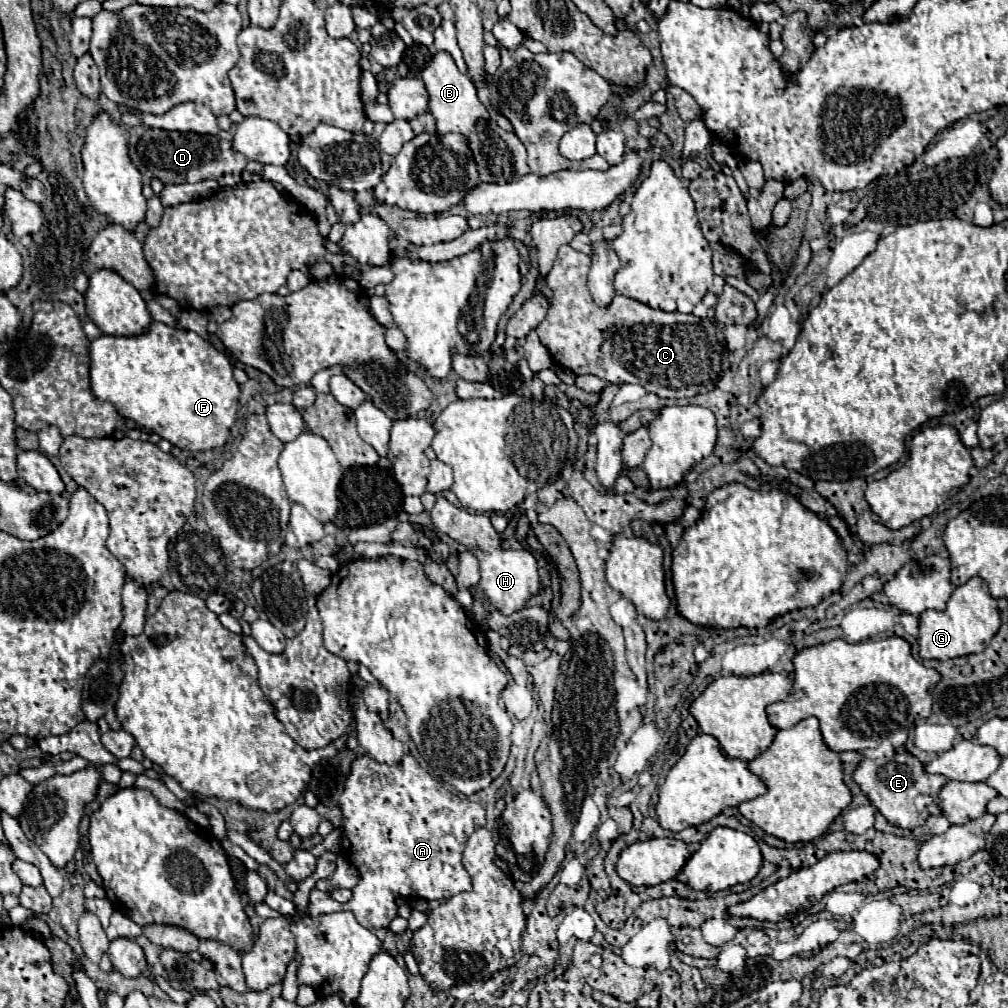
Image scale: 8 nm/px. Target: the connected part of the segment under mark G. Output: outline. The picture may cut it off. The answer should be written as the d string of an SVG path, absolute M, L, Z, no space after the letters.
M973 577L969 579L965 585L959 585L953 595L947 601L945 611L923 611L923 615L919 615L919 655L921 659L953 659L953 657L963 657L963 655L971 655L971 653L981 653L989 641L993 639L993 635L997 633L1001 625L999 619L999 609L997 609L997 601L989 595L987 591L987 583L981 577Z

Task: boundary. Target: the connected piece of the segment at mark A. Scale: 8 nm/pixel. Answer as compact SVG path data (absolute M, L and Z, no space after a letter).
M357 753L355 763L345 781L345 791L339 797L339 809L343 813L343 849L349 861L359 869L359 883L353 889L353 897L347 903L335 901L328 893L311 889L307 915L317 917L321 913L351 911L357 921L367 929L389 927L397 913L397 897L421 897L427 901L451 899L461 891L471 891L471 877L461 863L461 853L469 835L485 825L485 809L469 799L461 799L455 791L445 787L421 769L417 759L409 753L395 765L383 765L371 759L367 753Z

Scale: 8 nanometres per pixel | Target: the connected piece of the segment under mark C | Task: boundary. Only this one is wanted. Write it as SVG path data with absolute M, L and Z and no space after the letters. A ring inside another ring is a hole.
M563 245L559 255L547 273L547 285L553 291L549 301L549 311L545 319L537 327L537 335L541 345L547 347L557 365L569 369L575 375L595 375L609 383L635 383L649 391L649 387L665 387L667 391L649 391L659 397L693 397L699 393L709 393L715 389L717 379L729 369L729 349L725 337L717 325L711 325L709 319L699 319L683 313L665 313L651 307L643 307L643 303L635 299L627 299L617 295L607 307L599 307L589 293L587 286L588 272L591 267L591 256Z

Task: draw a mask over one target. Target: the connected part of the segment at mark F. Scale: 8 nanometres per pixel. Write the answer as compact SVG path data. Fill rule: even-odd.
M151 321L141 335L101 335L91 341L91 349L91 391L97 399L113 403L119 415L133 419L181 449L205 451L225 445L239 407L239 385L233 379L233 367L227 355L217 351L209 341L193 331Z

